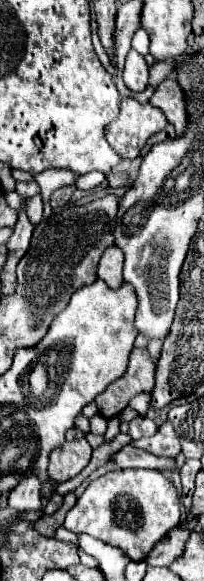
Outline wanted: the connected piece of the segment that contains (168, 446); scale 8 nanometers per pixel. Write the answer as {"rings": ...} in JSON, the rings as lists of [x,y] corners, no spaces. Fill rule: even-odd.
{"rings":[[[164,422],[156,436],[140,438],[140,440],[134,440],[130,444],[134,448],[146,450],[148,454],[154,454],[158,458],[176,458],[180,454],[180,440],[178,440],[174,428],[170,426],[170,422]]]}

